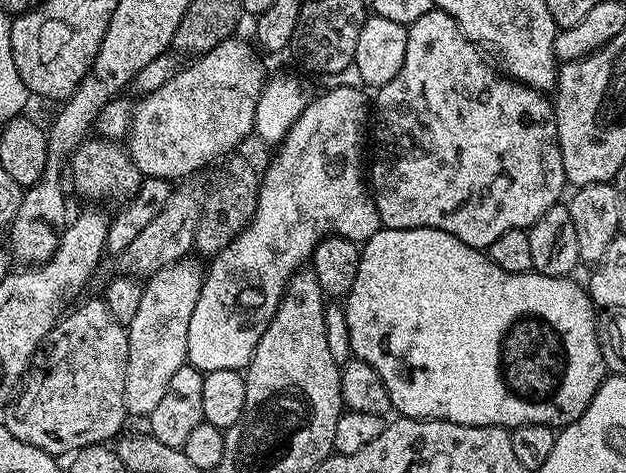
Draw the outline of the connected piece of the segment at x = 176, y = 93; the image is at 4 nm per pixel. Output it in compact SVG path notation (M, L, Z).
M229 37L217 44L216 47L210 49L208 52L201 54L195 58L188 67L184 68L180 73L174 77L166 80L162 85L158 86L154 91L150 92L140 103L135 106L132 113L130 126L128 129L128 143L126 142L126 149L137 165L137 169L145 177L164 178L169 181L180 181L186 177L206 166L213 161L214 158L220 157L230 152L236 145L240 144L248 135L251 136L254 130L256 103L259 102L259 95L262 87L268 77L264 65L259 55L254 51L255 46L248 44L237 37Z

